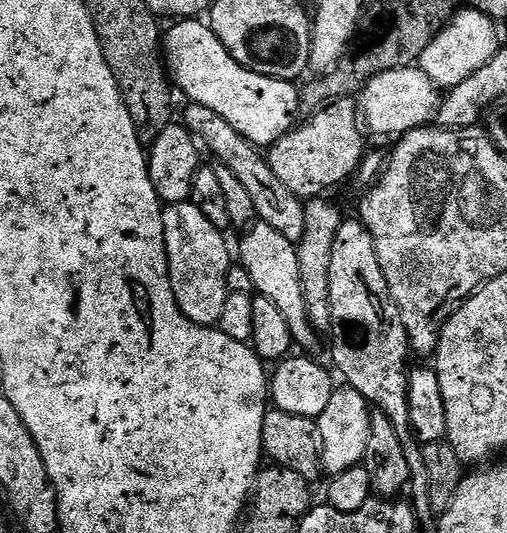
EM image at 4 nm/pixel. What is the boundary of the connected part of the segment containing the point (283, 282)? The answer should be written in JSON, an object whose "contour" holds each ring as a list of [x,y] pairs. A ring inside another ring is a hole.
{"contour":[[[258,220],[256,223],[248,226],[245,238],[241,241],[241,257],[239,257],[239,264],[241,264],[247,271],[247,275],[251,275],[251,283],[254,290],[260,296],[266,297],[279,309],[284,318],[287,319],[287,326],[290,327],[290,333],[293,336],[294,346],[300,347],[302,350],[313,351],[317,345],[317,337],[319,337],[318,330],[314,329],[311,322],[309,322],[309,312],[307,311],[307,299],[303,299],[303,287],[301,286],[301,276],[299,275],[299,255],[297,254],[297,245],[281,235],[279,231],[275,231],[274,227],[268,226],[267,223]]]}

